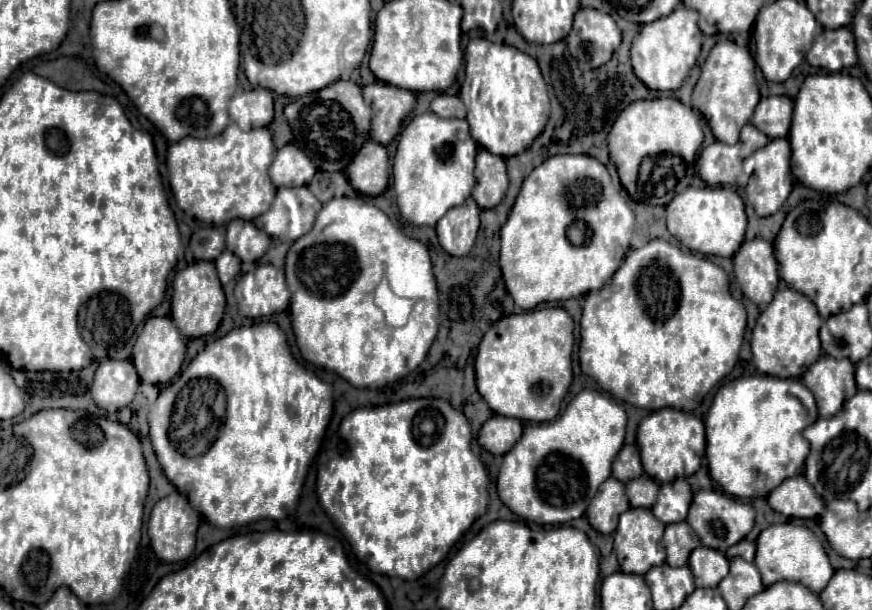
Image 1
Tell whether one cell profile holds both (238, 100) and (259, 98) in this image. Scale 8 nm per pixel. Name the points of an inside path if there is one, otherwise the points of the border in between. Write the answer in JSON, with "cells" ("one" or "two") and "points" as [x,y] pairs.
{"cells":"one","points":[[249,97]]}

